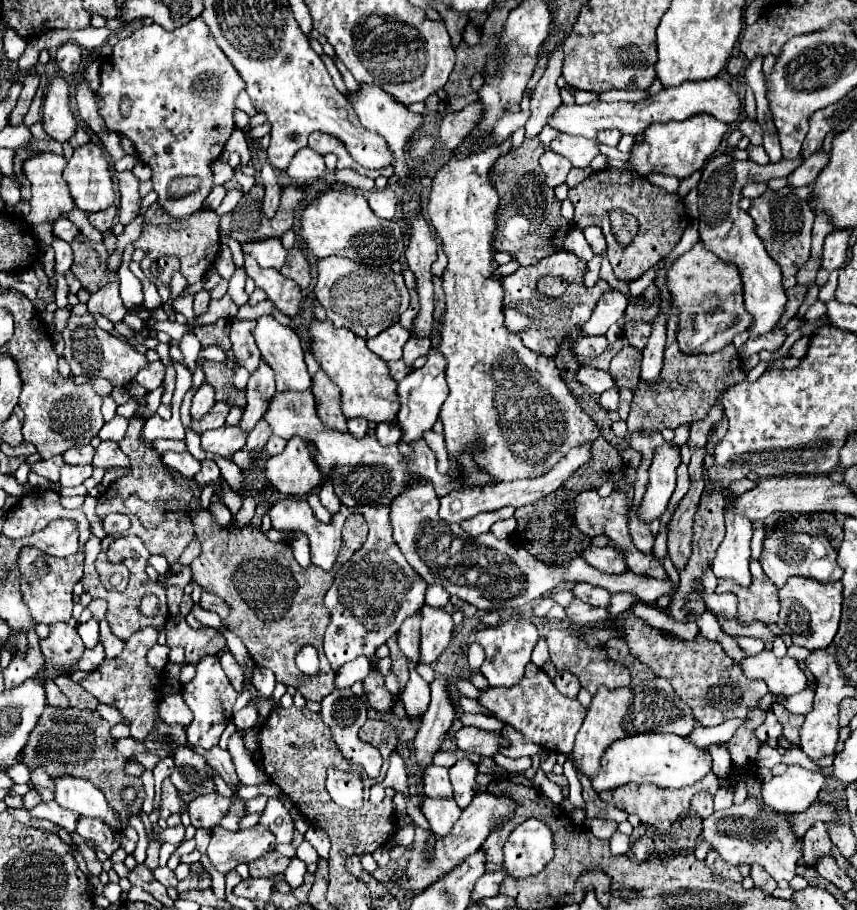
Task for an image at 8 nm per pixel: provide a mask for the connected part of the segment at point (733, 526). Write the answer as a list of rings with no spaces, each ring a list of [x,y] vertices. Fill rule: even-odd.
[[[726,512],[726,536],[718,546],[716,558],[712,562],[712,570],[718,578],[736,580],[742,586],[752,582],[752,574],[748,570],[750,538],[752,522],[746,516]]]

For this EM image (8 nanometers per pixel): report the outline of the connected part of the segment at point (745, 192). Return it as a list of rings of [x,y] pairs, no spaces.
[[[764,182],[762,184],[748,184],[748,186],[742,188],[742,198],[758,198],[766,192],[766,188],[768,186]]]

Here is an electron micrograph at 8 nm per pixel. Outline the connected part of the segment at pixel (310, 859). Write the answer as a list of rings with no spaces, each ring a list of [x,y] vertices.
[[[304,839],[301,845],[296,848],[296,856],[307,865],[317,863],[319,859],[319,855],[316,850],[306,839]]]

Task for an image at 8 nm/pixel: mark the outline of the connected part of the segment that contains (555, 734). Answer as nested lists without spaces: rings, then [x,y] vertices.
[[[532,662],[528,664],[520,684],[516,684],[514,688],[488,688],[486,692],[482,692],[478,702],[488,708],[498,720],[514,726],[540,748],[562,754],[572,752],[576,732],[580,730],[580,724],[586,716],[586,708],[582,708],[578,700],[562,696],[548,678],[548,674]]]

